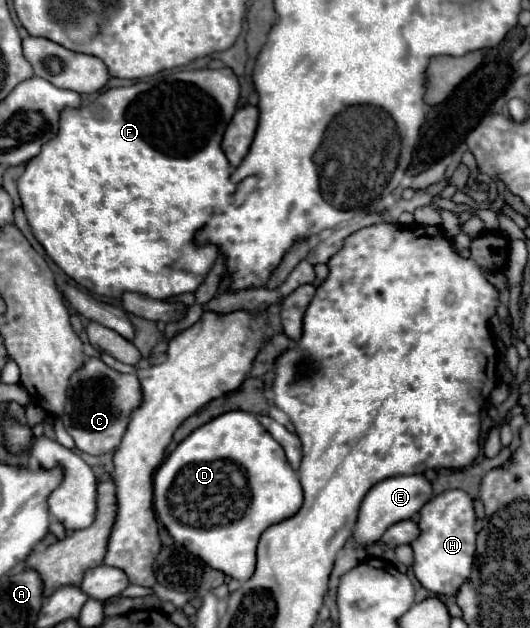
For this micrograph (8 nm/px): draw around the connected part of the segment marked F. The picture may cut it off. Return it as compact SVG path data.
M229 67L197 69L197 71L179 71L171 77L171 81L149 81L149 83L141 81L141 83L135 83L131 87L109 89L87 107L65 109L61 115L61 131L57 133L57 139L45 143L41 153L27 163L25 173L17 181L27 221L31 225L35 239L43 245L45 253L71 279L75 279L81 287L89 289L95 295L121 299L123 293L131 291L131 293L139 293L139 295L151 297L151 299L165 301L169 297L177 297L183 293L195 293L197 287L205 281L205 277L207 277L207 273L209 273L209 269L219 253L219 247L213 243L205 243L199 247L195 243L195 233L211 219L213 206L231 203L230 199L233 199L233 189L231 189L233 185L229 181L231 165L221 149L221 139L223 139L223 133L225 133L225 129L227 129L235 109L237 109L239 91L241 91L239 79Z

